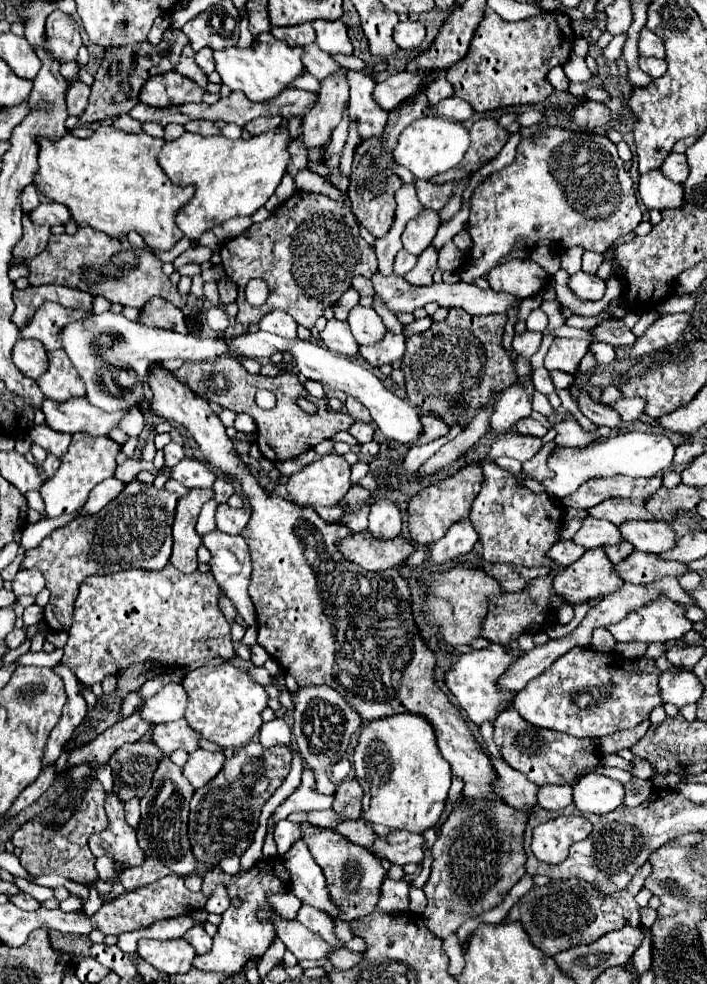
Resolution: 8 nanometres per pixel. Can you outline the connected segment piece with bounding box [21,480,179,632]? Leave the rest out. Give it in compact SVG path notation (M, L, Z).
M129 482L125 484L123 492L109 502L99 514L93 516L81 516L73 522L69 522L65 528L53 530L37 548L27 550L25 558L21 562L21 568L37 568L43 572L47 588L51 590L51 600L43 608L43 618L51 630L69 630L73 622L73 604L77 598L77 588L81 582L91 576L91 574L109 574L117 570L127 570L127 568L149 568L149 570L161 570L169 564L171 558L171 524L175 520L175 506L177 506L179 496L161 488L157 490L151 484L143 482Z

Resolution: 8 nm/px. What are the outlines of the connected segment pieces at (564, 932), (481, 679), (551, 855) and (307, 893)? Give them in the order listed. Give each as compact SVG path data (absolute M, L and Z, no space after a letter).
M649 862L637 870L629 886L615 892L613 896L597 896L591 884L585 884L579 878L569 880L553 880L545 886L533 886L519 902L513 906L509 920L521 920L529 940L547 956L553 956L561 950L567 950L577 944L591 944L611 930L619 930L623 926L641 926L639 906L635 902L635 894L643 888L645 878L651 874Z
M491 644L491 646L483 648L483 650L475 650L475 652L469 652L469 654L461 654L459 660L445 674L445 684L447 684L449 692L457 698L457 702L461 704L461 708L467 712L469 720L475 722L477 726L481 722L485 722L485 720L495 720L497 714L499 714L497 706L503 700L513 700L515 698L515 694L503 692L497 686L497 678L505 672L505 666L509 662L513 662L515 656L517 656L515 652L505 652L503 646Z
M559 816L533 830L531 850L541 862L561 862L569 854L569 846L589 836L593 826L583 816Z
M297 840L281 858L291 876L289 890L295 890L293 894L299 900L331 914L333 918L339 916L337 908L333 906L333 902L329 902L325 894L325 876L321 876L321 868L311 858L307 844L303 840Z

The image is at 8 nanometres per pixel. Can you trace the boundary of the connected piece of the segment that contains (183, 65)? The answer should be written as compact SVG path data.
M185 46L181 50L181 58L179 58L179 64L175 66L175 72L181 74L181 76L185 76L185 78L189 78L189 80L193 80L193 82L197 82L201 88L205 88L207 86L207 76L195 64L195 58L193 56L195 56L195 52L189 50L189 46Z

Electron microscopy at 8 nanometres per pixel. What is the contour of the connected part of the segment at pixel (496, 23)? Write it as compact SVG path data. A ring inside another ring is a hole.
M485 12L467 56L453 64L445 76L451 82L455 96L469 102L475 112L541 104L553 92L553 88L545 82L545 74L569 60L573 40L575 36L569 20L559 12L549 12L547 16L535 16L519 22L507 22L495 12ZM561 20L565 20L565 32L559 26Z

